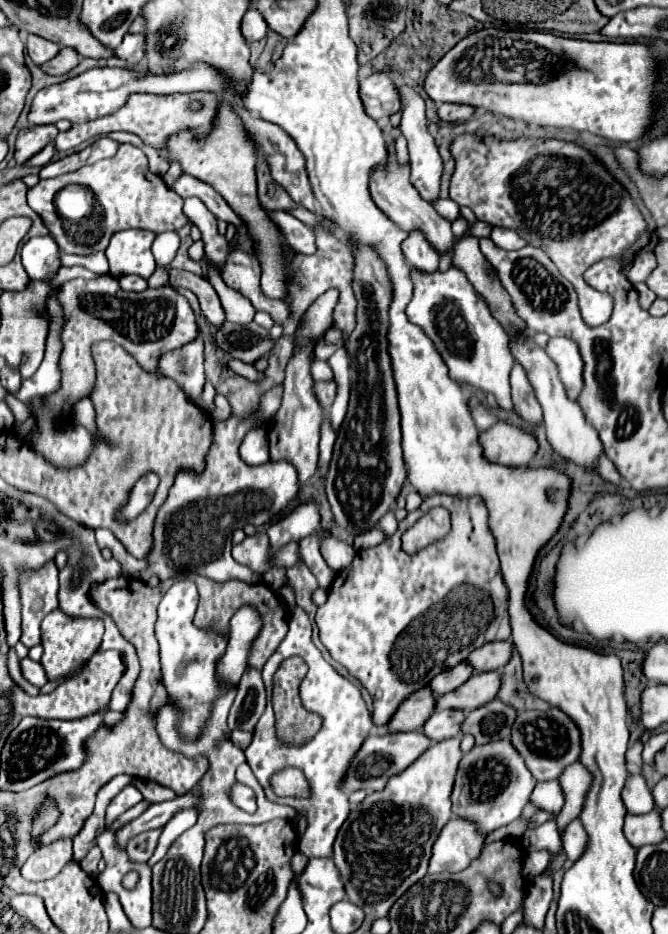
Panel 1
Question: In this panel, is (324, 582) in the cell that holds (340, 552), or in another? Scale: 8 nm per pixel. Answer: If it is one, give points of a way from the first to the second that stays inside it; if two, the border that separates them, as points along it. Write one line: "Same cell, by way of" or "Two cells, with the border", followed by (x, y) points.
Two cells, with the border (329, 533), (323, 538), (321, 552), (323, 552), (326, 563), (336, 572)

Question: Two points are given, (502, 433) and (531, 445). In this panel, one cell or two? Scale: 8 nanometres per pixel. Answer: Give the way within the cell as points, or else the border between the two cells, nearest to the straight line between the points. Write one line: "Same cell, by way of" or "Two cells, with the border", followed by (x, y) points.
Same cell, by way of (517, 438)

